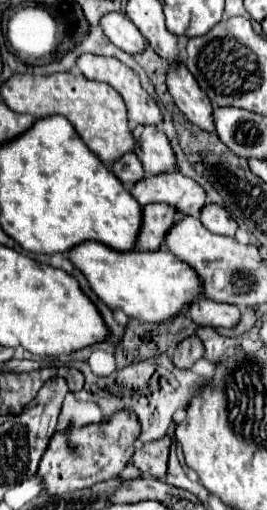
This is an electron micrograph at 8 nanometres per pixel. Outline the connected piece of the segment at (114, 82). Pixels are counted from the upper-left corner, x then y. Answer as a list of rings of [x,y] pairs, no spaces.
[[[82,55],[78,59],[78,69],[84,77],[92,81],[102,81],[112,85],[122,99],[126,101],[130,113],[130,125],[160,125],[162,113],[156,101],[142,89],[140,77],[112,57],[98,57],[98,55]]]

